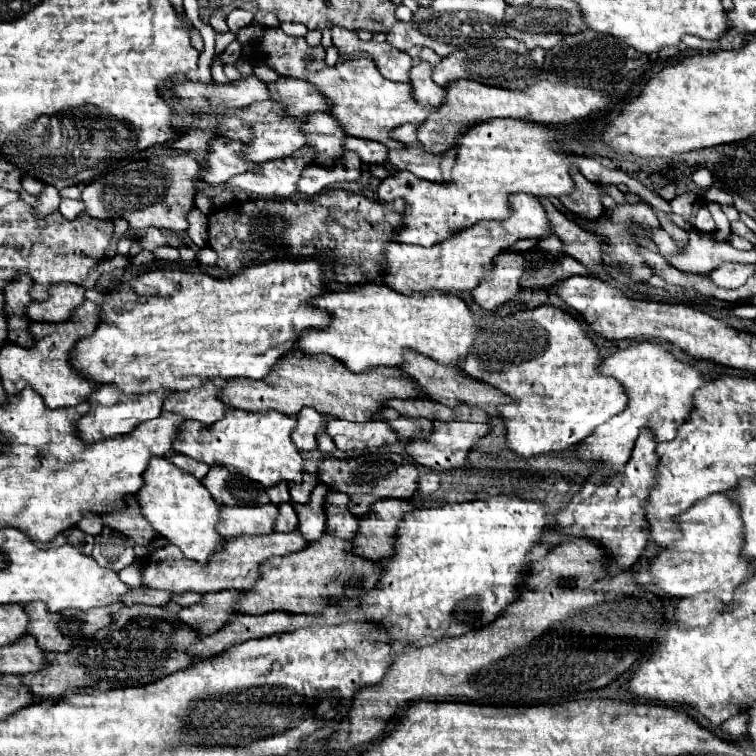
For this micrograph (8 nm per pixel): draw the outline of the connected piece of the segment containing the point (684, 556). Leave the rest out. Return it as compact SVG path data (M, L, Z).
M712 494L700 502L696 502L688 512L678 516L678 528L682 530L682 540L674 546L662 550L650 564L652 584L670 596L696 596L700 592L714 592L718 600L732 602L734 590L746 582L750 576L750 562L742 558L744 546L744 526L738 512L738 504L728 498L728 494Z

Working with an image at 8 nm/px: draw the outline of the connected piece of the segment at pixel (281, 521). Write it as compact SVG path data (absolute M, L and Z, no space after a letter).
M292 502L280 504L280 518L278 518L274 530L276 532L290 532L296 528L298 528L298 512L294 510L294 504Z

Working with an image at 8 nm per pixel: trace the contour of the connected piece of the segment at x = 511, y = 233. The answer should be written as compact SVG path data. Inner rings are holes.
M512 194L510 204L514 208L514 214L508 220L494 222L478 222L470 226L468 230L458 232L454 238L438 242L430 248L424 246L410 246L410 244L390 244L386 248L388 268L384 274L384 282L402 292L412 294L420 292L426 294L430 290L438 292L472 292L474 286L480 286L482 278L494 270L494 258L498 254L508 252L518 240L530 240L530 238L546 238L554 234L554 228L550 224L546 208L540 204L538 198L530 194Z

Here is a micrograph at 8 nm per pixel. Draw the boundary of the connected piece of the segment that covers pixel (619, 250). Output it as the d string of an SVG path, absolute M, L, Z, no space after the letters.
M618 204L618 206L610 208L610 210L606 210L606 212L604 212L600 218L596 218L596 220L578 216L578 214L574 214L574 212L568 212L568 208L564 208L564 210L566 210L566 214L572 216L580 226L588 230L594 230L594 232L600 234L604 240L608 240L606 246L608 246L610 256L612 256L614 260L618 260L618 262L622 262L622 264L626 264L626 266L630 266L628 274L630 274L632 280L636 280L636 282L648 282L648 280L654 276L654 270L652 270L650 266L646 266L646 262L642 260L640 244L636 242L636 238L646 238L646 240L650 240L648 232L660 228L658 218L650 212L650 206L648 206L648 204Z

